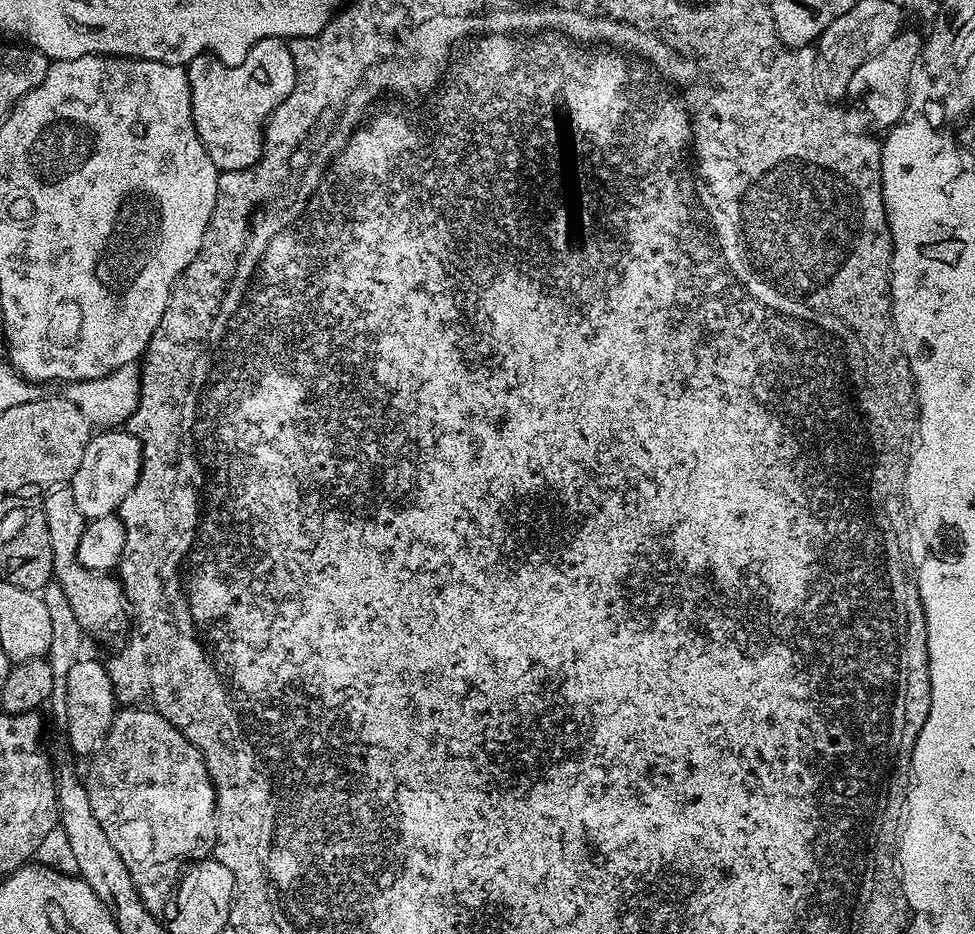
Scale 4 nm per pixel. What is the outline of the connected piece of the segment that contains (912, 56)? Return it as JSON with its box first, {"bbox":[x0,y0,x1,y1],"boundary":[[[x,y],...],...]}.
{"bbox":[848,30,925,130],"boundary":[[[902,30],[878,54],[874,54],[858,70],[854,70],[854,78],[848,87],[849,93],[864,92],[864,108],[872,119],[872,124],[881,130],[894,127],[902,118],[908,105],[908,92],[912,89],[914,69],[924,51],[925,37],[916,32]]]}

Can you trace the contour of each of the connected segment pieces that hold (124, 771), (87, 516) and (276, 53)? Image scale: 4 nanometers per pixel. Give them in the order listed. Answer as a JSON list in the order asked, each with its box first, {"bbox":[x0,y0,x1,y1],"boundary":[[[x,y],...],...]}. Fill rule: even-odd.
[{"bbox":[86,706,216,917],"boundary":[[[124,706],[117,711],[106,738],[101,742],[100,749],[91,757],[90,763],[92,765],[88,768],[88,776],[86,772],[86,783],[90,794],[90,806],[94,809],[94,818],[98,818],[98,826],[102,826],[102,831],[106,833],[106,838],[110,838],[110,843],[114,845],[114,850],[118,850],[122,862],[126,864],[126,870],[129,871],[130,878],[134,882],[134,886],[138,890],[146,910],[150,910],[150,914],[159,917],[163,913],[163,908],[165,907],[165,911],[169,907],[170,901],[174,896],[174,885],[179,881],[185,865],[189,862],[205,859],[216,846],[216,788],[212,784],[206,762],[202,758],[200,751],[169,720],[159,716],[151,707]]]},{"bbox":[70,430,143,521],"boundary":[[[104,430],[93,435],[86,446],[86,454],[82,454],[82,466],[78,466],[70,481],[74,502],[78,502],[78,510],[82,510],[85,521],[113,515],[119,509],[126,494],[130,494],[138,482],[143,458],[140,439],[127,430]]]},{"bbox":[186,36,296,172],"boundary":[[[278,36],[262,38],[238,66],[226,66],[221,60],[196,56],[186,66],[186,71],[190,82],[194,126],[198,130],[200,141],[206,146],[206,154],[210,154],[210,162],[214,162],[220,172],[253,168],[264,150],[264,126],[268,123],[268,117],[296,85],[294,58],[287,43]]]}]

